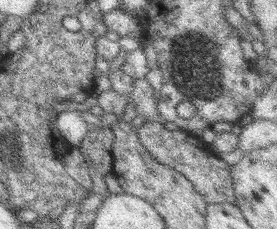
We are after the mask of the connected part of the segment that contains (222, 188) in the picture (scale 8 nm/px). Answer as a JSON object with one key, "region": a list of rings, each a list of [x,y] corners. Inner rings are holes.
{"region":[[[143,123],[136,129],[141,145],[157,162],[181,172],[183,177],[193,185],[195,191],[203,197],[206,204],[235,203],[233,178],[231,177],[232,162],[212,152],[191,132],[183,131],[161,123]],[[155,128],[155,132],[153,132]],[[155,150],[156,154],[151,154]]]}

